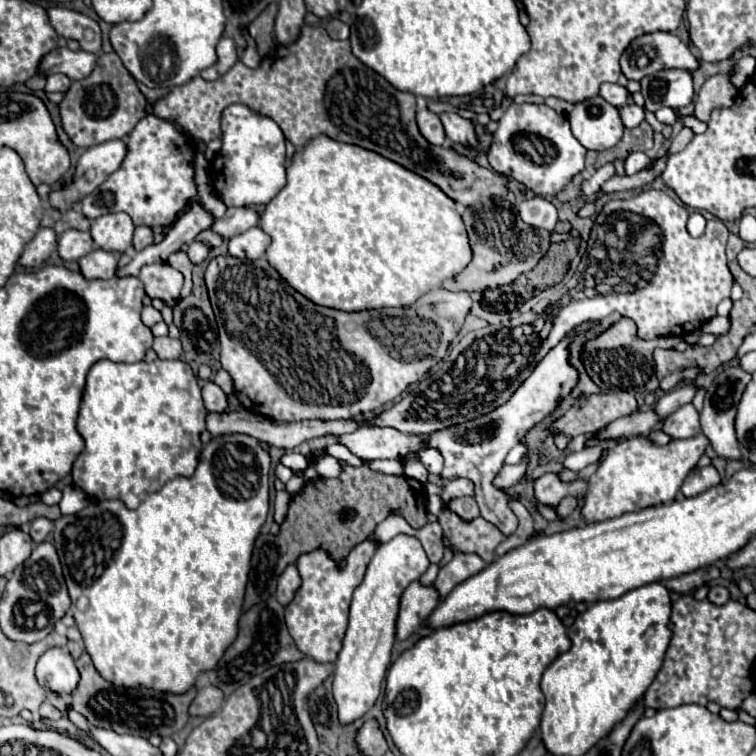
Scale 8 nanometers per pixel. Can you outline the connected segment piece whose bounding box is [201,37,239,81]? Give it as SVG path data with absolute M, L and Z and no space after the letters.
M221 37L221 41L217 43L217 63L207 67L201 77L207 79L207 81L215 81L217 77L225 75L235 63L237 63L237 49L235 49L235 43L233 39L229 37Z

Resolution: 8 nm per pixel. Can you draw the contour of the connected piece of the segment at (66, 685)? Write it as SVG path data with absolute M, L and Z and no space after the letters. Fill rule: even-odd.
M63 647L47 649L39 657L35 677L43 689L53 691L55 695L71 695L81 679L73 657Z

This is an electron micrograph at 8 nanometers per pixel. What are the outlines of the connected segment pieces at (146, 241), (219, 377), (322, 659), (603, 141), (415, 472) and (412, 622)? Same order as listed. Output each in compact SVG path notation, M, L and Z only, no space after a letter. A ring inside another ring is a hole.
M137 227L133 235L133 249L135 251L145 249L147 245L151 245L151 239L153 239L153 231L149 227Z
M219 369L219 371L217 371L217 375L213 377L213 383L215 383L215 385L219 385L227 395L231 395L231 393L233 393L233 381L231 381L231 377L229 377L229 373L227 373L227 371Z
M361 541L357 543L347 559L345 567L339 567L325 549L315 549L313 553L303 553L297 559L297 569L301 575L301 587L297 589L293 601L285 607L285 623L289 625L289 633L301 649L301 653L317 663L333 663L341 649L341 639L347 629L347 613L351 605L351 597L355 587L363 581L367 563L375 555L379 543L377 541Z
M591 97L577 103L567 119L571 123L573 135L585 149L611 149L623 135L623 123L617 109L601 97Z
M405 457L403 469L405 469L405 475L407 477L417 479L421 483L427 481L427 469L423 469L423 465L421 465L421 461L417 461L417 457Z
M413 581L401 595L399 615L397 615L397 639L403 641L411 637L423 621L437 609L439 595L433 587L423 587L419 581Z

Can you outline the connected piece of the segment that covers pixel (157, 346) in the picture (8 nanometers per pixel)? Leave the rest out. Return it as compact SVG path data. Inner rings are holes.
M155 337L153 351L159 359L179 359L181 355L181 341L169 337Z

